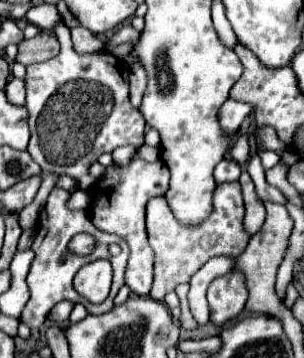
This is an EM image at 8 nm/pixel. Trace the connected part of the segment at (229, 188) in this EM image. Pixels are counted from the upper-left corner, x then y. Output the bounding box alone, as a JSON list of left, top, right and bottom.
[146,183,250,301]

